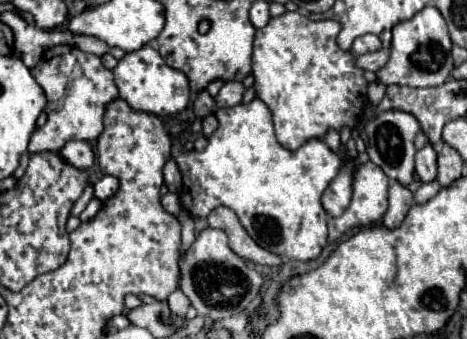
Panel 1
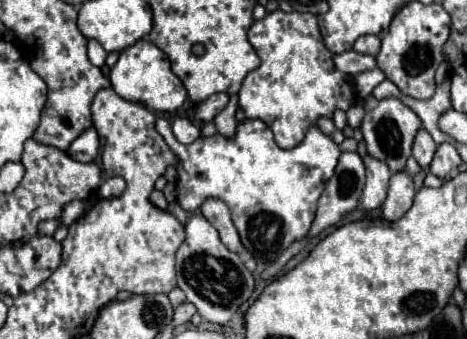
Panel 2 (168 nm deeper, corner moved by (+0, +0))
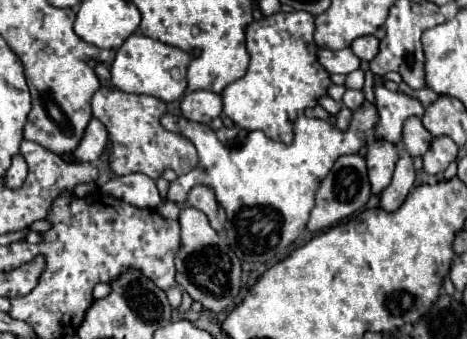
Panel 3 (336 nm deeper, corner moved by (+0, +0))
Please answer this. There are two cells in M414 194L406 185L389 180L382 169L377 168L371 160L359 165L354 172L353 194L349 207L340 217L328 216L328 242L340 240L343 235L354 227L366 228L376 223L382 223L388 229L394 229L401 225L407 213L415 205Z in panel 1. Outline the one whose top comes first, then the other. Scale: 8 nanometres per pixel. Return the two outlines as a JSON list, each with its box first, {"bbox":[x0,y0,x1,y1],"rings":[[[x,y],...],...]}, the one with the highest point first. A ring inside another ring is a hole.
[{"bbox":[328,160,389,242],"rings":[[[371,160],[359,165],[354,172],[353,194],[349,207],[340,217],[328,216],[328,242],[340,240],[347,231],[354,227],[360,229],[381,223],[382,217],[388,209],[389,185],[389,177],[386,177],[382,169],[377,168],[377,165],[373,164]]]},{"bbox":[381,180,415,229],"rings":[[[390,180],[388,187],[388,209],[382,217],[381,223],[388,229],[394,229],[401,225],[407,213],[415,205],[414,194],[406,185]]]}]

